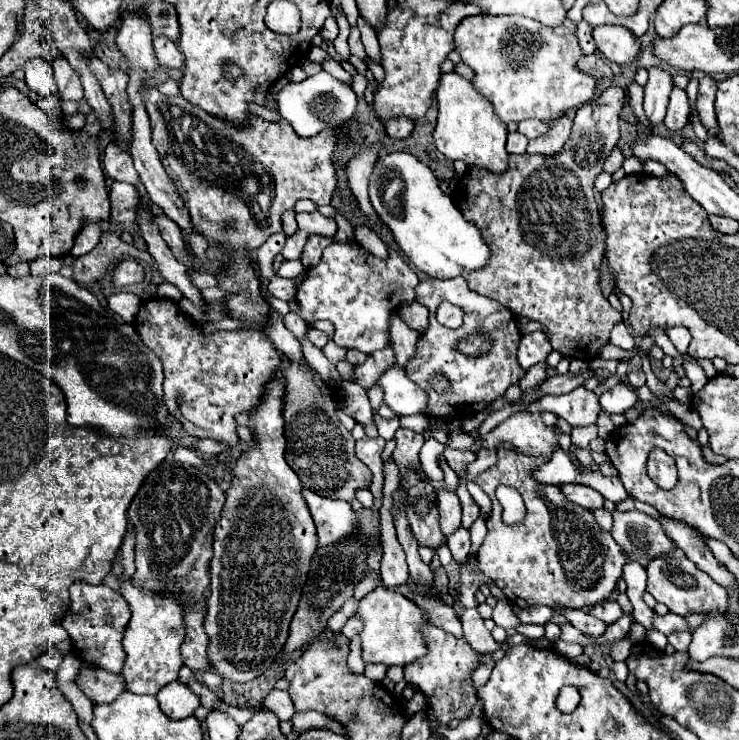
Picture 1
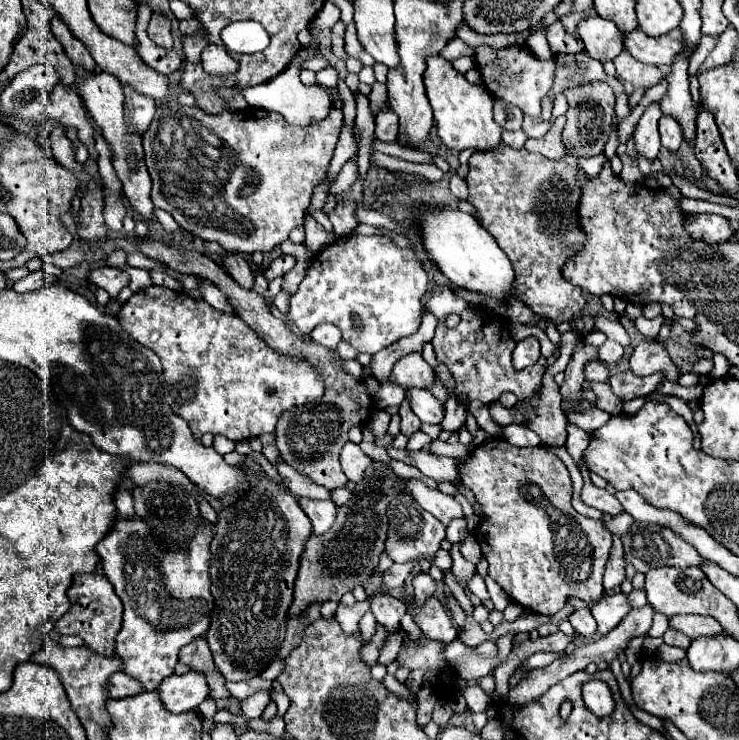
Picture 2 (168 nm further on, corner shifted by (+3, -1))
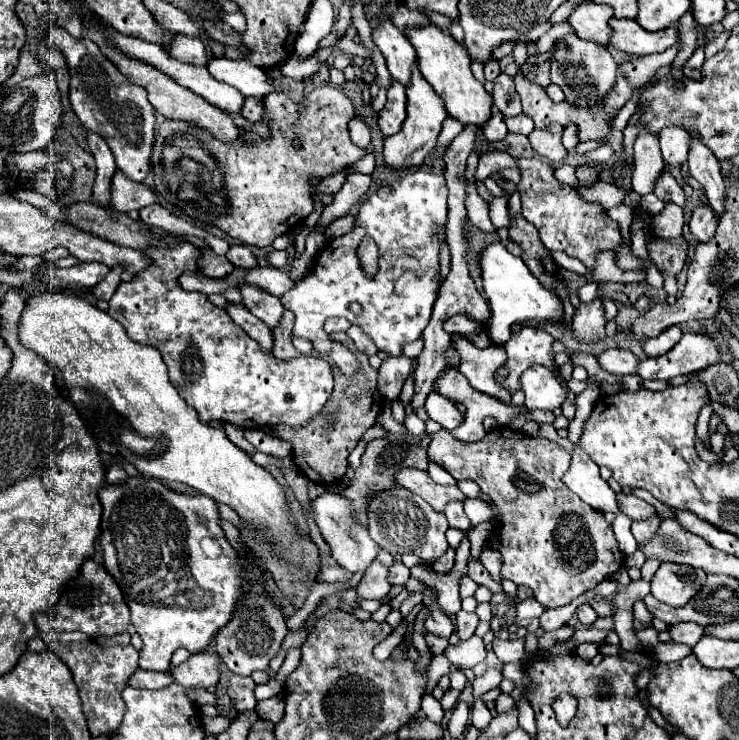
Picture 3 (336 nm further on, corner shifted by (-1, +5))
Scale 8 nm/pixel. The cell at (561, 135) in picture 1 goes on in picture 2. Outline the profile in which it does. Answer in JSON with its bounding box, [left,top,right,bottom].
[525,117,565,159]

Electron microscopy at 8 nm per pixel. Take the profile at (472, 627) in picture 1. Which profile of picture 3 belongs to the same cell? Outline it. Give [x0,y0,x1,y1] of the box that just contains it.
[411,537,469,615]

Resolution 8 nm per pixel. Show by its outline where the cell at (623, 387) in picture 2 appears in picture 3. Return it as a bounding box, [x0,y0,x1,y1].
[637,333,719,379]

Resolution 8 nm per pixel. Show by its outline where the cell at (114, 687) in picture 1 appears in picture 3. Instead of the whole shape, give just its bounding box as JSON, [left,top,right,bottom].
[129,669,173,689]

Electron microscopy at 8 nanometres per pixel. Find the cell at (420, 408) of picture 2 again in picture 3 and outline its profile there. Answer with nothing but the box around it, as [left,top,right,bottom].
[425,391,463,429]

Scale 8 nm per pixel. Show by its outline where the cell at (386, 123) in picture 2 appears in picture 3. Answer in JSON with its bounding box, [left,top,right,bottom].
[377,79,405,135]

